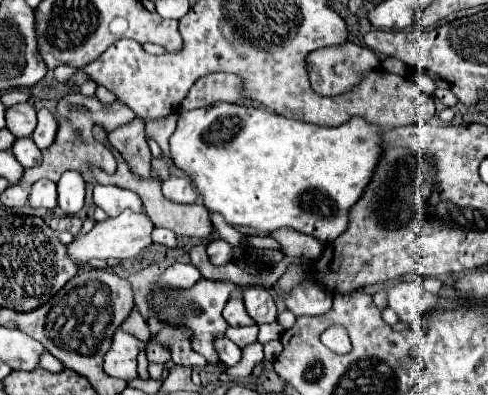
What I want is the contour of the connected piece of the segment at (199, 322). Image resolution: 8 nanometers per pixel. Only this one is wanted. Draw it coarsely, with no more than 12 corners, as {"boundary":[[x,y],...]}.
{"boundary":[[229,281],[159,289],[161,321],[191,329],[193,349],[217,365],[215,339],[229,327]]}

